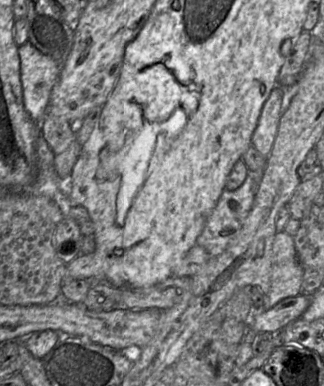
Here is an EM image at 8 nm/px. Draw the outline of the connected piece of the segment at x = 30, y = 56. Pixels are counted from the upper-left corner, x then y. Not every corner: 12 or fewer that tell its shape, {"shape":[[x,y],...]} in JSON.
{"shape":[[28,41],[18,46],[23,104],[39,123],[62,68]]}

